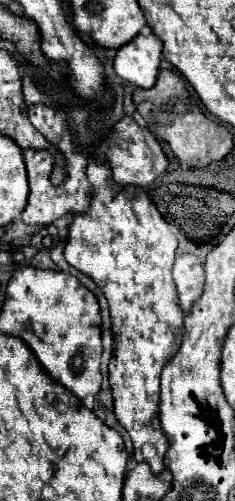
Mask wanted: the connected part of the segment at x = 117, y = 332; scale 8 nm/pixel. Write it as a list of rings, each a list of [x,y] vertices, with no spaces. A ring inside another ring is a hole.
[[[91,158],[87,164],[87,176],[95,188],[95,214],[79,214],[69,224],[65,260],[93,278],[103,290],[109,312],[111,312],[111,334],[113,334],[113,358],[109,362],[109,384],[113,392],[115,416],[121,426],[129,432],[133,440],[133,458],[137,462],[147,462],[155,474],[163,470],[163,456],[167,452],[167,438],[159,426],[159,382],[161,370],[167,360],[175,356],[183,334],[183,312],[177,306],[177,294],[171,278],[171,268],[177,250],[177,238],[169,232],[167,222],[157,212],[157,206],[149,194],[139,186],[121,186],[111,180],[107,164]],[[151,448],[151,454],[145,450]]]

